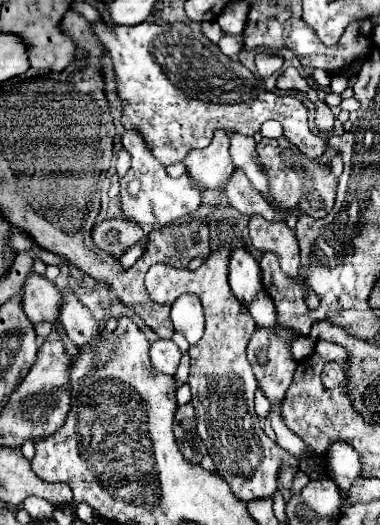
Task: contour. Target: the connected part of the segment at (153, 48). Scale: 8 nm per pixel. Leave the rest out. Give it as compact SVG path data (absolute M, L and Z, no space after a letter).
M144 21L136 27L110 27L106 23L92 25L94 33L102 41L106 53L114 61L118 75L118 93L124 105L122 125L124 129L136 129L152 155L164 165L180 163L192 149L202 149L210 145L214 131L254 135L260 131L260 125L268 119L276 119L284 127L284 137L296 145L300 151L308 151L310 159L318 159L328 145L328 139L314 135L308 127L308 111L294 97L280 97L272 91L266 91L264 81L256 77L248 67L226 57L218 45L214 45L206 35L192 31L184 23L150 23Z

